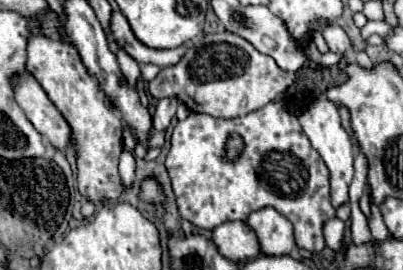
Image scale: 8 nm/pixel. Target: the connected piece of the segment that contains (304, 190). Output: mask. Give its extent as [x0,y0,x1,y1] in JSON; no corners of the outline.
[165,67,335,253]

